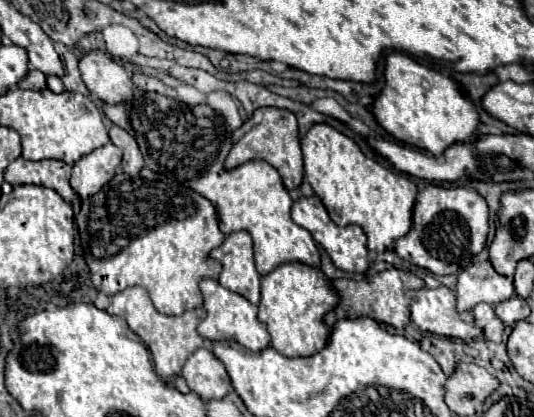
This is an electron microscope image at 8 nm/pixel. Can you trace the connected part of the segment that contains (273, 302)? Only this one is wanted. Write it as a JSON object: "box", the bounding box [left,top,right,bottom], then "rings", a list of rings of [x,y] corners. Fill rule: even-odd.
{"box":[258,262,338,356],"rings":[[[284,262],[262,276],[258,318],[268,326],[272,346],[284,356],[312,356],[320,352],[328,344],[330,336],[324,316],[336,306],[338,294],[334,294],[334,286],[330,286],[330,280],[320,268],[312,268],[302,262]]]}

